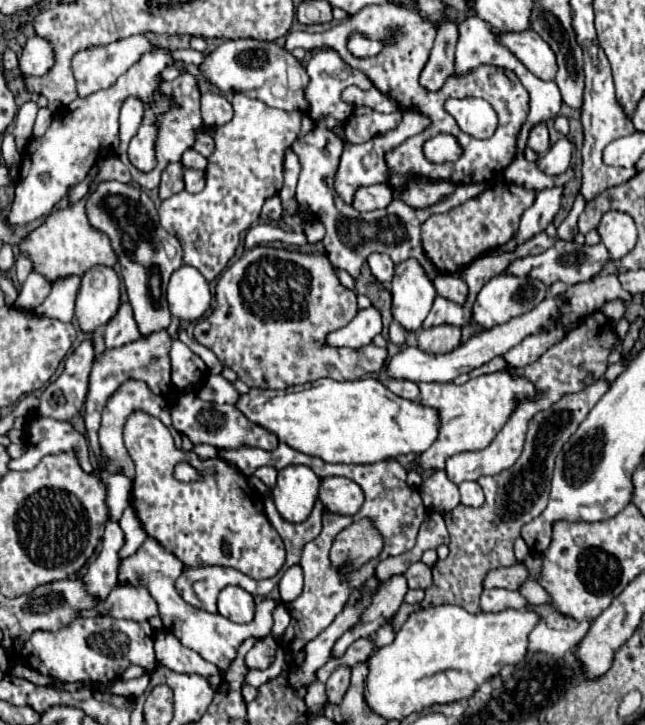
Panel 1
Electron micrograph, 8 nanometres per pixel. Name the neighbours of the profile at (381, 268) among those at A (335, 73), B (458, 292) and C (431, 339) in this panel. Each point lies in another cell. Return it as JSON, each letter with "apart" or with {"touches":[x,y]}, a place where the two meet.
{"A":{"touches":[383,253]},"B":"apart","C":"apart"}

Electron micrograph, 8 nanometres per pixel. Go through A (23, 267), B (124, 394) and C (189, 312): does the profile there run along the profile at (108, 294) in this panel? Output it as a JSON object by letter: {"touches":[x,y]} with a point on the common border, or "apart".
{"A":"apart","B":"apart","C":"apart"}

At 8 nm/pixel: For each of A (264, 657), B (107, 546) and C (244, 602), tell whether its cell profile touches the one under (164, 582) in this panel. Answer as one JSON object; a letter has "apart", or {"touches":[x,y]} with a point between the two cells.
{"A":{"touches":[263,636]},"B":{"touches":[117,571]},"C":{"touches":[239,622]}}

